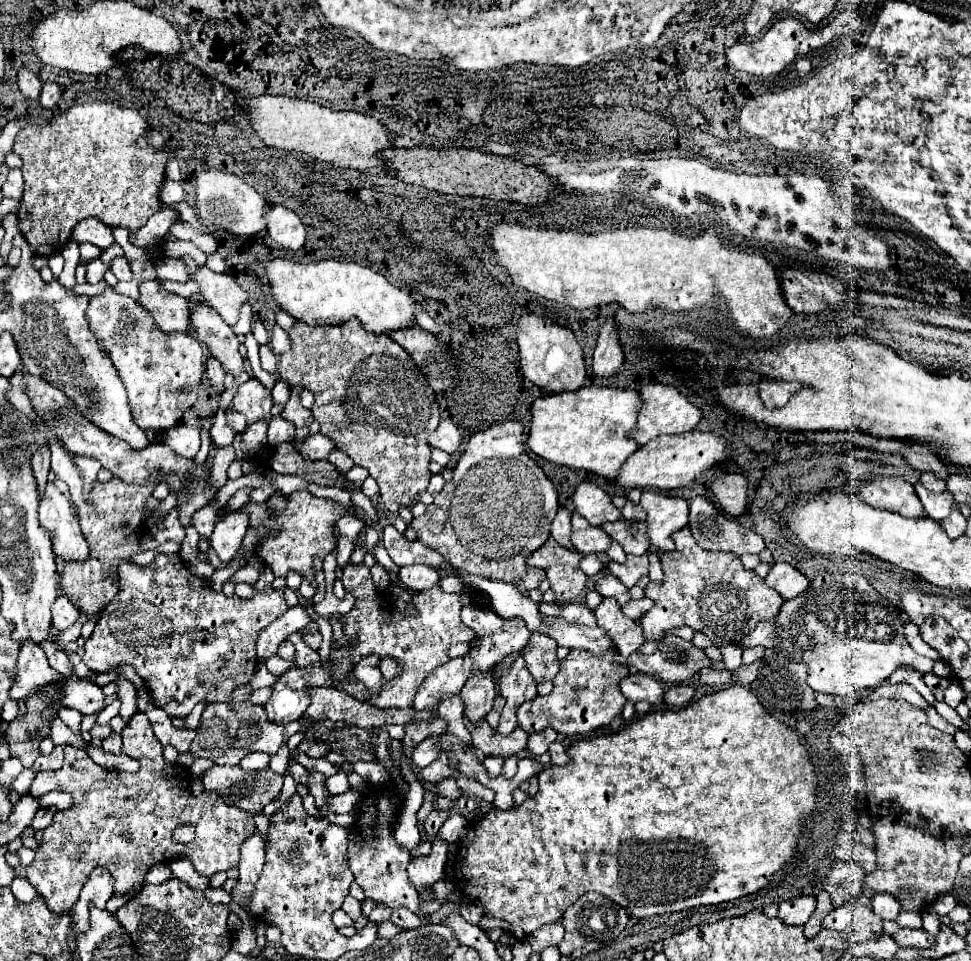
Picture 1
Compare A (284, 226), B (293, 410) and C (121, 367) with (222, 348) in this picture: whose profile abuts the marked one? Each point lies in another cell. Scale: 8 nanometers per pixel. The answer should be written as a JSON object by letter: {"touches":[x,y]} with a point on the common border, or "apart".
{"A":"apart","B":"apart","C":{"touches":[200,342]}}

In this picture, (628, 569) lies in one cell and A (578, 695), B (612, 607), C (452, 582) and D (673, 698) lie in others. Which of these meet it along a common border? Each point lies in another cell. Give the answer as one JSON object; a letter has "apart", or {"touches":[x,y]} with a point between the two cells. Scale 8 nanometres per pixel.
{"A":"apart","B":"apart","C":"apart","D":"apart"}

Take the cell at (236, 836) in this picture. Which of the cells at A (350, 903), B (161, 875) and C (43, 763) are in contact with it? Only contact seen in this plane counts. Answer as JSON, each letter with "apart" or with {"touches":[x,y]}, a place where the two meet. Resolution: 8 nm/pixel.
{"A":"apart","B":{"touches":[151,867]},"C":{"touches":[56,769]}}

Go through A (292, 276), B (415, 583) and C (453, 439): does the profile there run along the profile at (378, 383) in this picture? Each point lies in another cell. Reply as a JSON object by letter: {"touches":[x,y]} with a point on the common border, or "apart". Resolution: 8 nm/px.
{"A":{"touches":[342,323]},"B":"apart","C":{"touches":[430,433]}}

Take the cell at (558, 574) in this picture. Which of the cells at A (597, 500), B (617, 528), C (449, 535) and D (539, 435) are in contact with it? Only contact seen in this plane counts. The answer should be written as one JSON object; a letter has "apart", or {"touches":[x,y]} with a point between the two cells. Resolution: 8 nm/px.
{"A":"apart","B":"apart","C":{"touches":[534,551]},"D":"apart"}

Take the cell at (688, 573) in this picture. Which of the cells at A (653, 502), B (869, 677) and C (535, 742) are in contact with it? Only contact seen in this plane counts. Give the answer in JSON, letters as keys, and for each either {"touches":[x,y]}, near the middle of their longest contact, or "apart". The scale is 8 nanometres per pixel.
{"A":{"touches":[673,540]},"B":{"touches":[763,620]},"C":"apart"}

